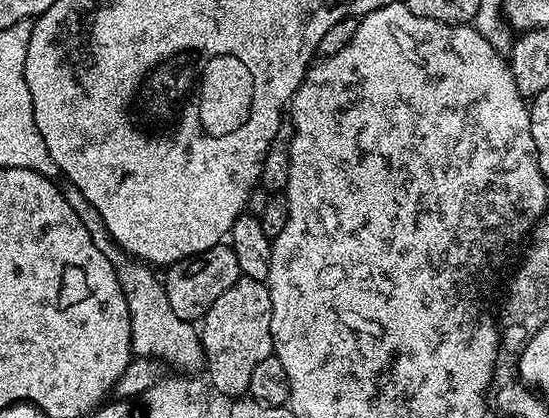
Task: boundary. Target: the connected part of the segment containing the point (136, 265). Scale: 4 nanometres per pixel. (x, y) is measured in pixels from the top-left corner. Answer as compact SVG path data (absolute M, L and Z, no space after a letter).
M79 201L79 205L75 205L73 211L77 211L77 219L85 223L85 231L89 231L89 239L93 239L97 251L101 251L105 259L109 259L117 275L117 283L121 283L121 291L129 307L132 354L135 357L152 358L159 363L164 361L165 364L172 365L175 368L173 370L182 371L187 375L202 370L205 358L200 330L192 322L178 317L173 312L173 307L169 307L169 295L163 289L162 280L158 276L155 278L156 270L131 254L124 253L122 248L115 244L93 203L83 205L83 201Z

